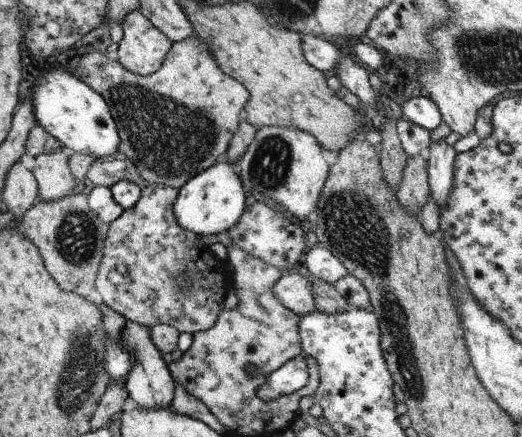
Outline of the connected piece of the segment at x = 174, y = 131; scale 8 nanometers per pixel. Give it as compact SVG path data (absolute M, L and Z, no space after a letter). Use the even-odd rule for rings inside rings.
M194 35L172 43L160 68L150 76L132 74L117 61L108 60L103 51L91 48L80 56L76 77L106 102L118 132L118 154L133 162L142 181L145 184L164 184L178 189L223 157L249 98L246 88L218 68L218 62L214 62L204 42L200 42Z

